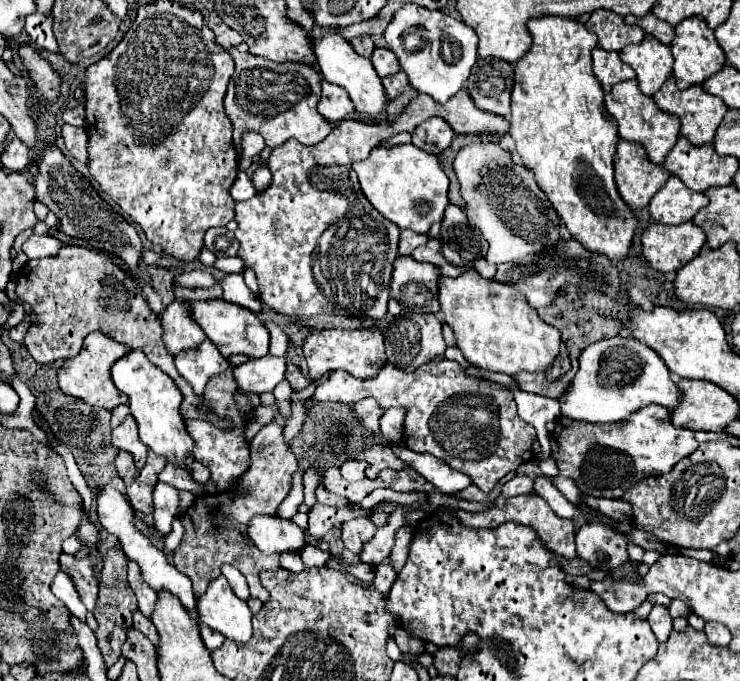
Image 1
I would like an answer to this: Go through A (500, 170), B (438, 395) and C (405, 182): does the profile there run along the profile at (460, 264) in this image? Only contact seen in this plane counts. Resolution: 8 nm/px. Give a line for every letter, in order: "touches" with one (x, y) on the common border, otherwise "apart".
A: touches (483, 238)
B: apart
C: touches (443, 213)

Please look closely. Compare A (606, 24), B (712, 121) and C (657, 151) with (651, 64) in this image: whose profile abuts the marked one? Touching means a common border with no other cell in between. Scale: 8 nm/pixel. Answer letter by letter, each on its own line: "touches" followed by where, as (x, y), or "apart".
A: touches (633, 43)
B: touches (661, 86)
C: touches (640, 90)

